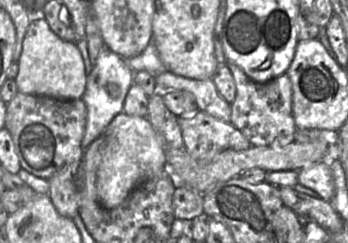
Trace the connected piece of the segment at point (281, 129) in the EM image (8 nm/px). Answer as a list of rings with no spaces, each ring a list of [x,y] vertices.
[[[227,63],[236,84],[236,97],[231,104],[230,123],[238,129],[253,146],[281,148],[294,140],[297,128],[292,111],[292,83],[287,73],[267,83],[251,80],[235,64]]]

